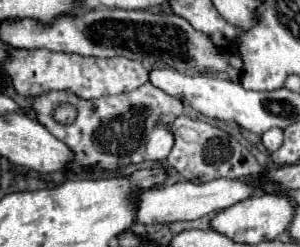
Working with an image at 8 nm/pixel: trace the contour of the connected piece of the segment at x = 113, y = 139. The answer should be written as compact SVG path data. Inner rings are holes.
M145 83L131 93L109 95L95 101L83 101L65 91L51 91L35 97L33 111L37 113L41 125L45 125L57 139L61 139L75 151L77 159L73 163L73 171L79 173L83 167L117 171L131 163L165 161L173 147L173 135L163 125L179 117L183 105L179 99L167 95L153 83ZM65 103L71 103L77 109L77 119L69 125L57 123L53 119L53 109Z

